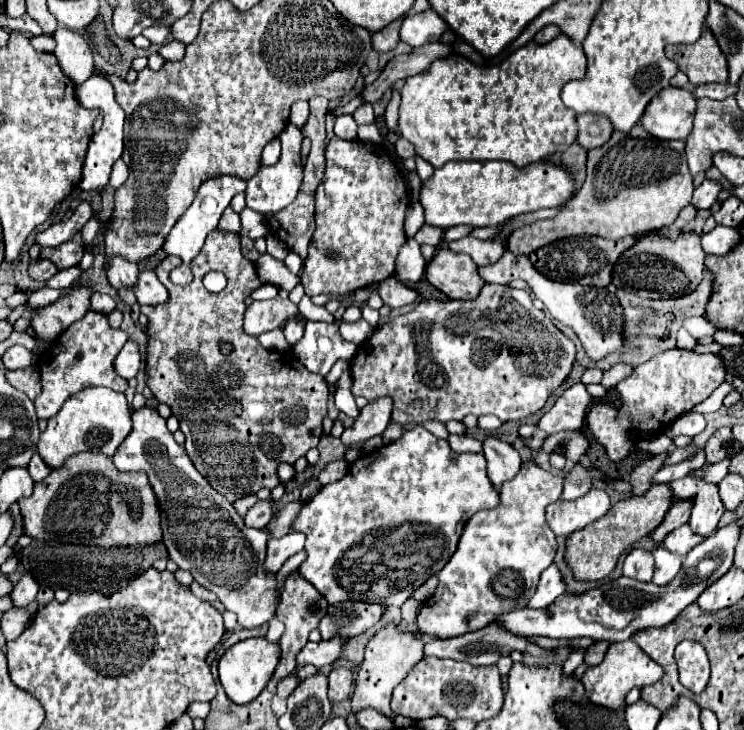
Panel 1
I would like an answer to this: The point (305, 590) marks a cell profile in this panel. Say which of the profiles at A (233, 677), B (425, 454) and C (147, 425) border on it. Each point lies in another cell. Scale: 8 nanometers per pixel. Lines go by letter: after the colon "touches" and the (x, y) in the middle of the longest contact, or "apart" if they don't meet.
A: touches (279, 657)
B: touches (313, 587)
C: touches (276, 605)

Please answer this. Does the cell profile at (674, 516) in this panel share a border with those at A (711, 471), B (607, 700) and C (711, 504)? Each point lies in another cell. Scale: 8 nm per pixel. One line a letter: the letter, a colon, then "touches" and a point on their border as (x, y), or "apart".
A: apart
B: apart
C: touches (691, 505)

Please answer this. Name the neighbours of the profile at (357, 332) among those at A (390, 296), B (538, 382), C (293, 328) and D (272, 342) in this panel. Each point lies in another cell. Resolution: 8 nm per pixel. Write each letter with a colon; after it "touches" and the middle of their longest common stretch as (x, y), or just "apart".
A: apart
B: touches (367, 338)
C: apart
D: apart

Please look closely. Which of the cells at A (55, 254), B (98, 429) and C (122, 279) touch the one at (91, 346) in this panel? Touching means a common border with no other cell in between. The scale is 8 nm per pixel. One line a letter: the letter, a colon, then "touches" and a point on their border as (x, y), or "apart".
A: apart
B: touches (80, 391)
C: apart

